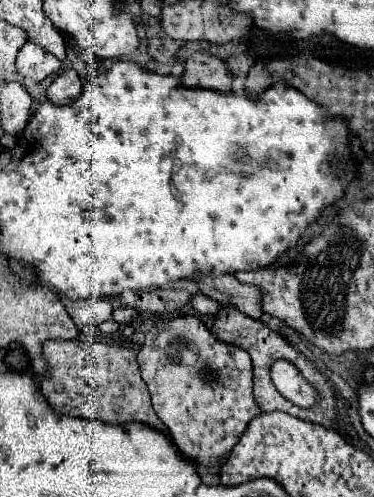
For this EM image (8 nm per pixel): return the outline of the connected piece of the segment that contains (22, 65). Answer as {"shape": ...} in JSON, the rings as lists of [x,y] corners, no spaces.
{"shape":[[[27,42],[17,54],[19,74],[23,74],[25,78],[33,78],[35,82],[41,82],[51,74],[57,74],[59,68],[61,62],[35,42]]]}

